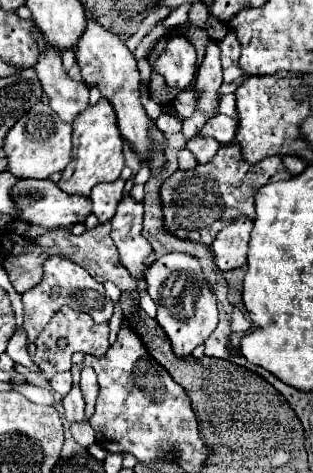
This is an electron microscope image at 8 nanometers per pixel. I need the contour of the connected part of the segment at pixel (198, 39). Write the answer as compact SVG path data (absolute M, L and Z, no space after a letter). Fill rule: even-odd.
M184 22L184 24L180 24L180 30L178 30L178 32L192 42L197 54L197 65L200 65L204 59L206 42L208 42L206 30L204 30L204 28L198 28L198 26L192 26L190 22Z

